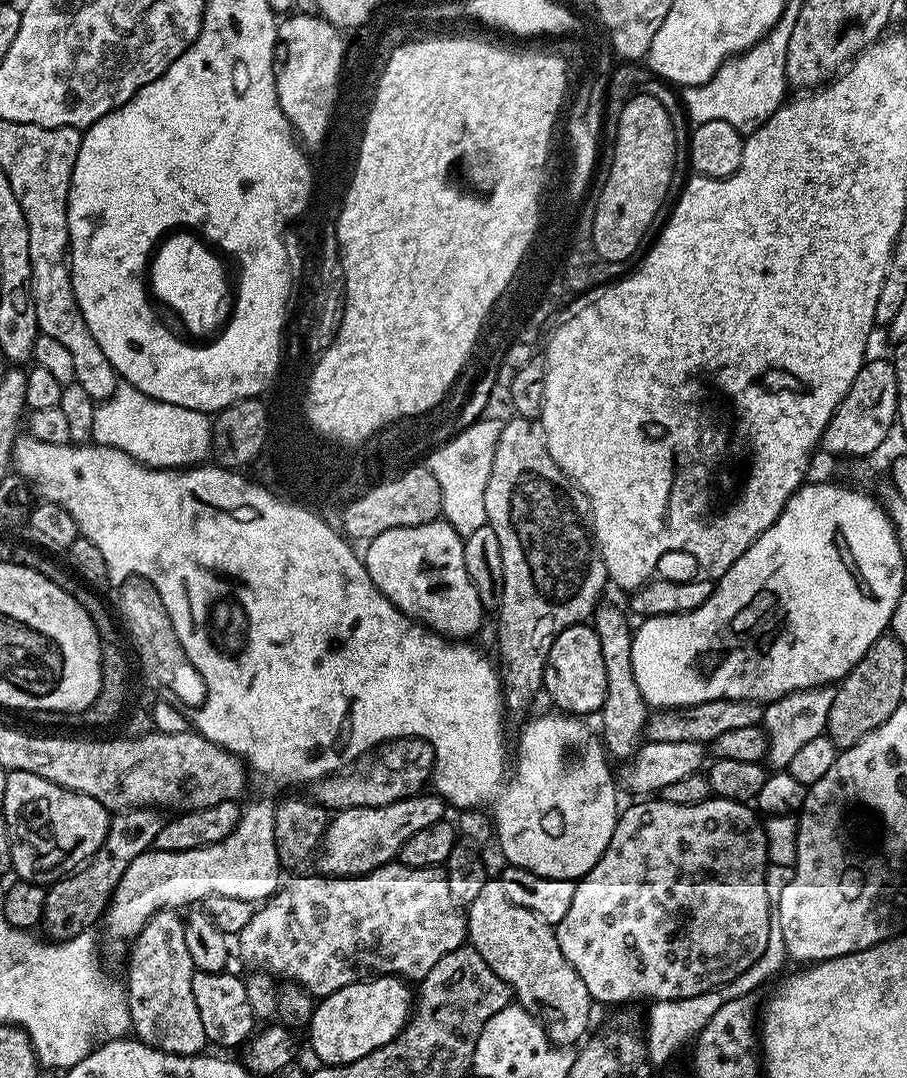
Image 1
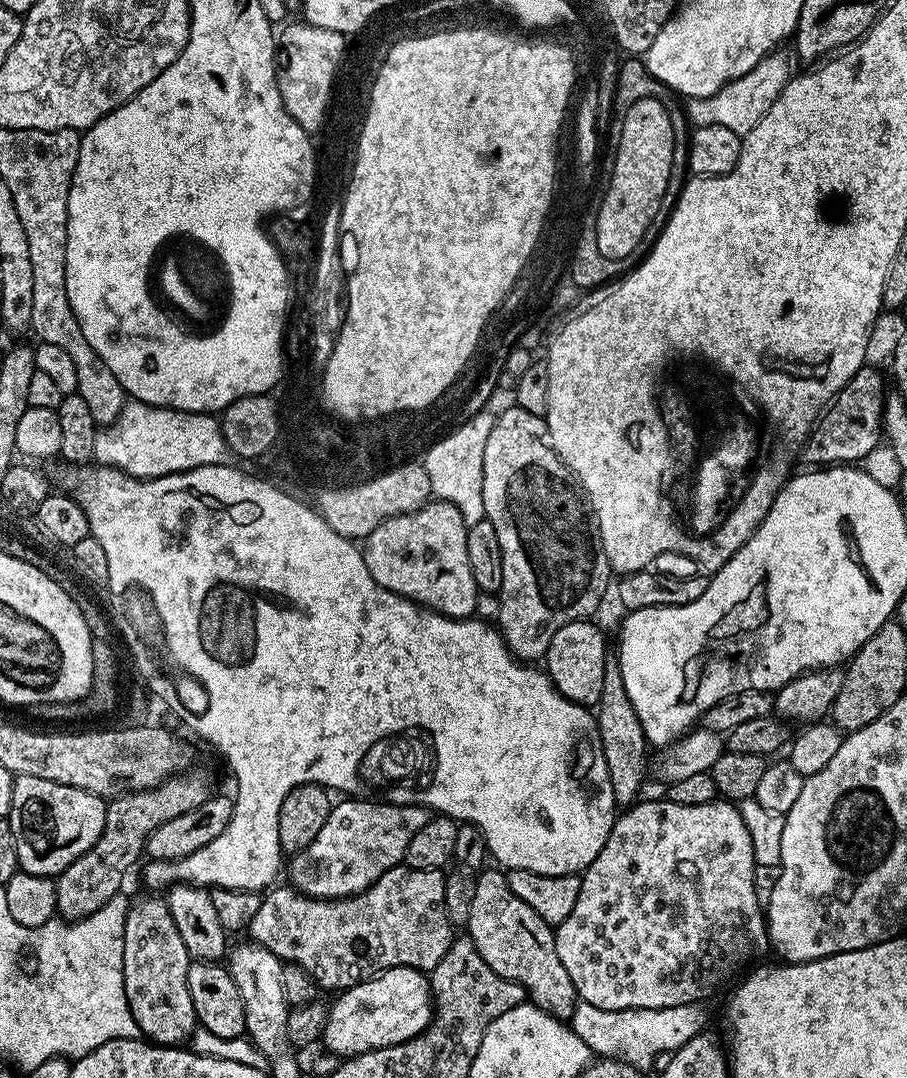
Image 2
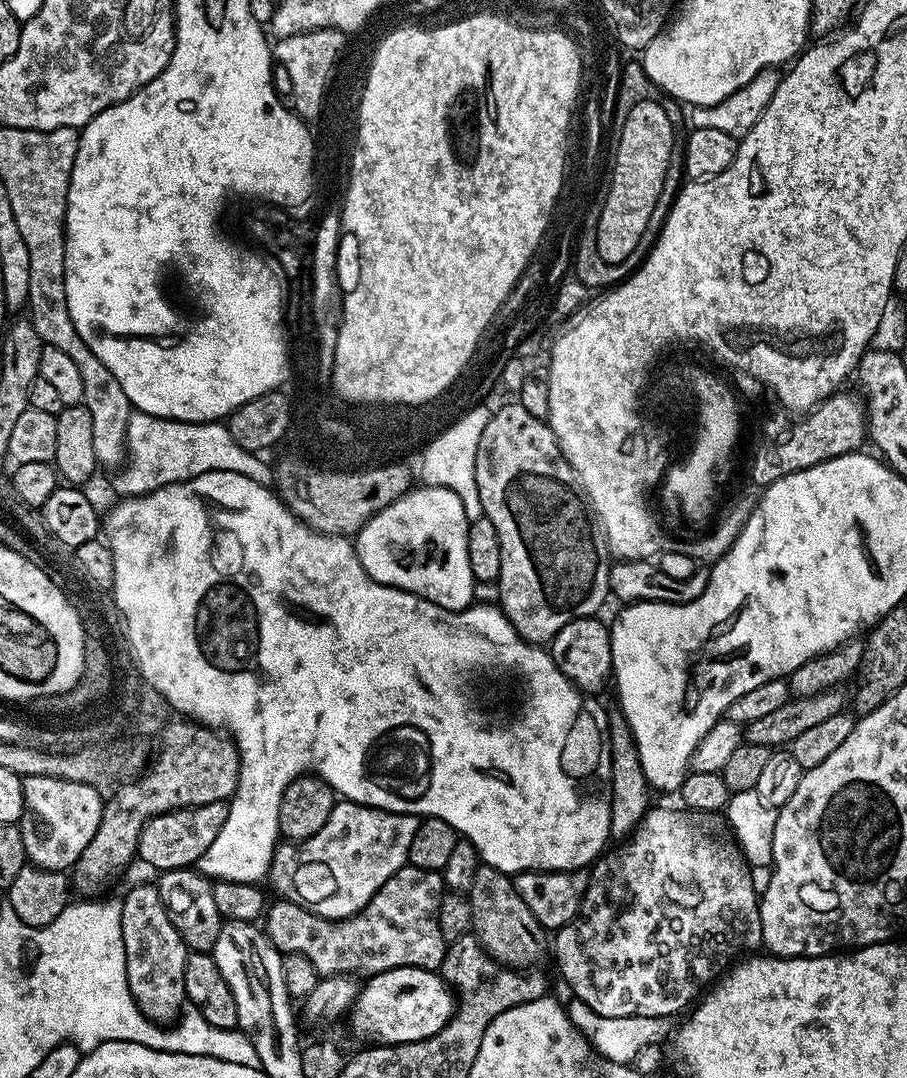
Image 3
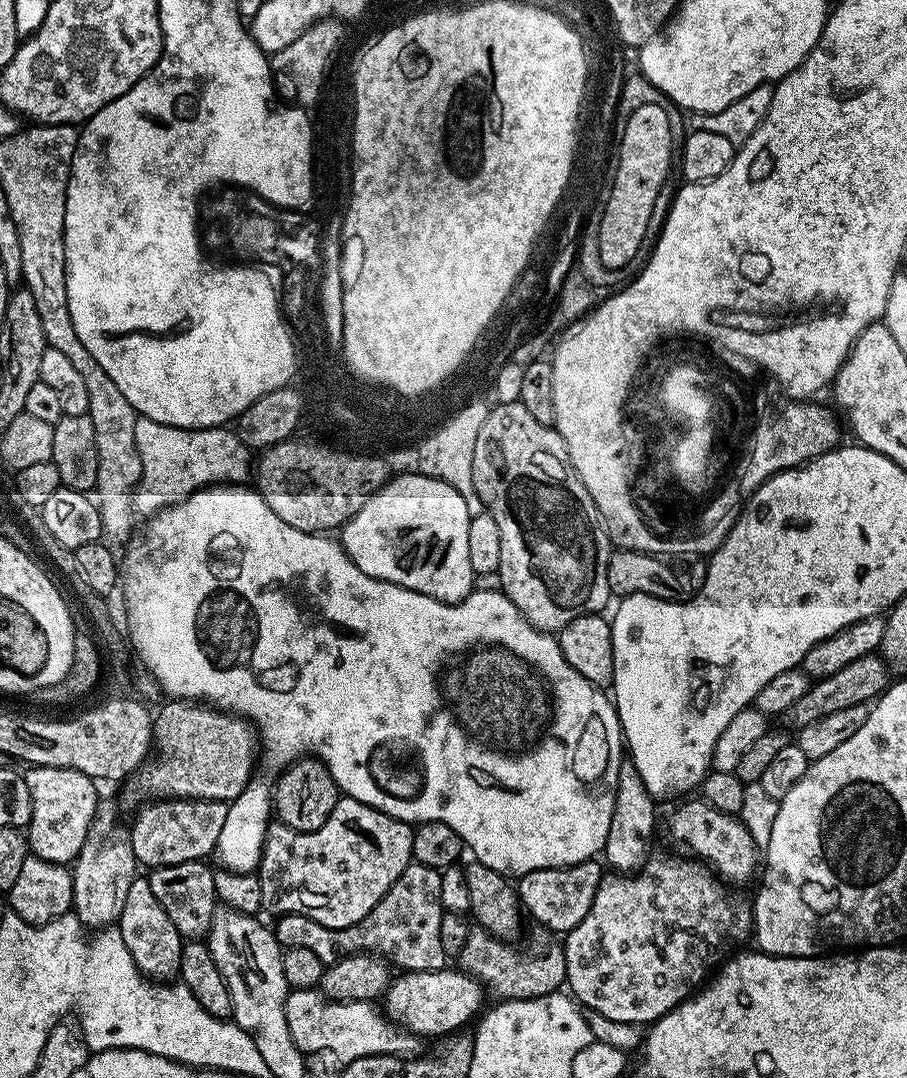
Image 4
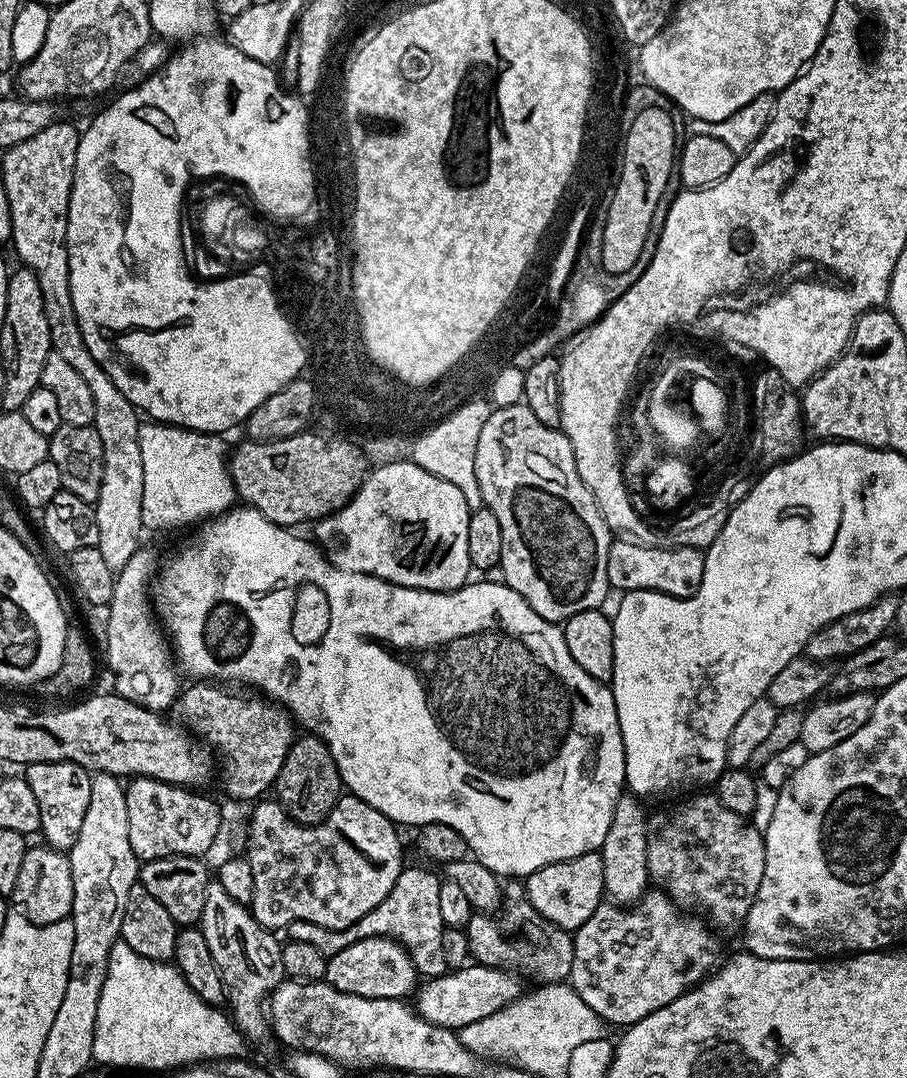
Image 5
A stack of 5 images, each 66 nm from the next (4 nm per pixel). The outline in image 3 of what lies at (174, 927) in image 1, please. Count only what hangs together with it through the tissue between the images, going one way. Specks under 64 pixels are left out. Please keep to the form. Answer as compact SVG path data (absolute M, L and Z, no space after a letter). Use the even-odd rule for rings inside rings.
M155 883L136 884L128 893L123 893L122 942L126 946L126 982L130 986L130 994L138 1010L147 1020L161 1026L171 1025L186 1008L184 975L186 958L190 950L184 945L178 930L174 930L174 922L170 922L170 914L166 914L166 906L162 902L159 887Z

